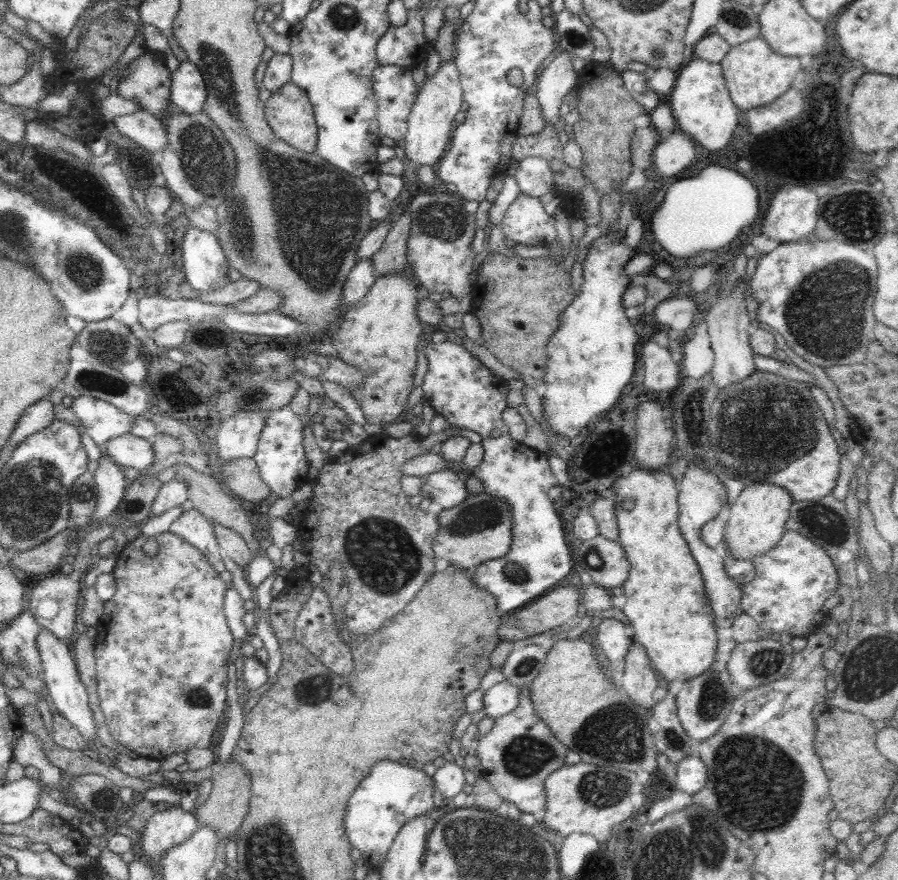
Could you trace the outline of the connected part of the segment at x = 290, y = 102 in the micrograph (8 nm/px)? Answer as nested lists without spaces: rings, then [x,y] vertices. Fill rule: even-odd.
[[[291,80],[265,102],[265,117],[282,141],[310,154],[317,150],[318,128],[306,92]]]

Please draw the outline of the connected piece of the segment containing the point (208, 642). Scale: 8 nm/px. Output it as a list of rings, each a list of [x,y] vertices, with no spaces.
[[[161,532],[155,536],[155,539],[159,544],[155,557],[148,557],[142,551],[142,545],[147,538],[144,538],[141,533],[133,541],[128,541],[121,553],[116,555],[115,566],[111,573],[115,576],[117,589],[110,600],[104,601],[104,610],[101,619],[95,626],[93,637],[95,640],[97,695],[110,734],[116,742],[123,744],[138,756],[161,761],[174,752],[186,752],[193,748],[208,748],[211,745],[212,734],[214,734],[218,722],[222,721],[226,714],[226,686],[228,686],[226,664],[230,650],[234,648],[234,638],[223,611],[225,592],[230,584],[220,579],[219,572],[195,546],[188,544],[173,532]]]

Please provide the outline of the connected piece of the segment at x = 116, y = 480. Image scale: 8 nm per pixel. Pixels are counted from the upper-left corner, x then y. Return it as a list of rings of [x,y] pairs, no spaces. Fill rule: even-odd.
[[[102,447],[102,456],[97,460],[99,467],[94,472],[94,482],[98,489],[98,503],[95,506],[92,522],[100,522],[104,517],[116,511],[126,495],[129,486],[124,467],[118,464]]]

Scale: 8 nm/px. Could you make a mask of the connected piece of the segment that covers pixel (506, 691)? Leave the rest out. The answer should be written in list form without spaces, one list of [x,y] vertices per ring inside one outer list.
[[[504,680],[488,689],[483,696],[486,716],[498,718],[512,712],[518,706],[521,688]]]

